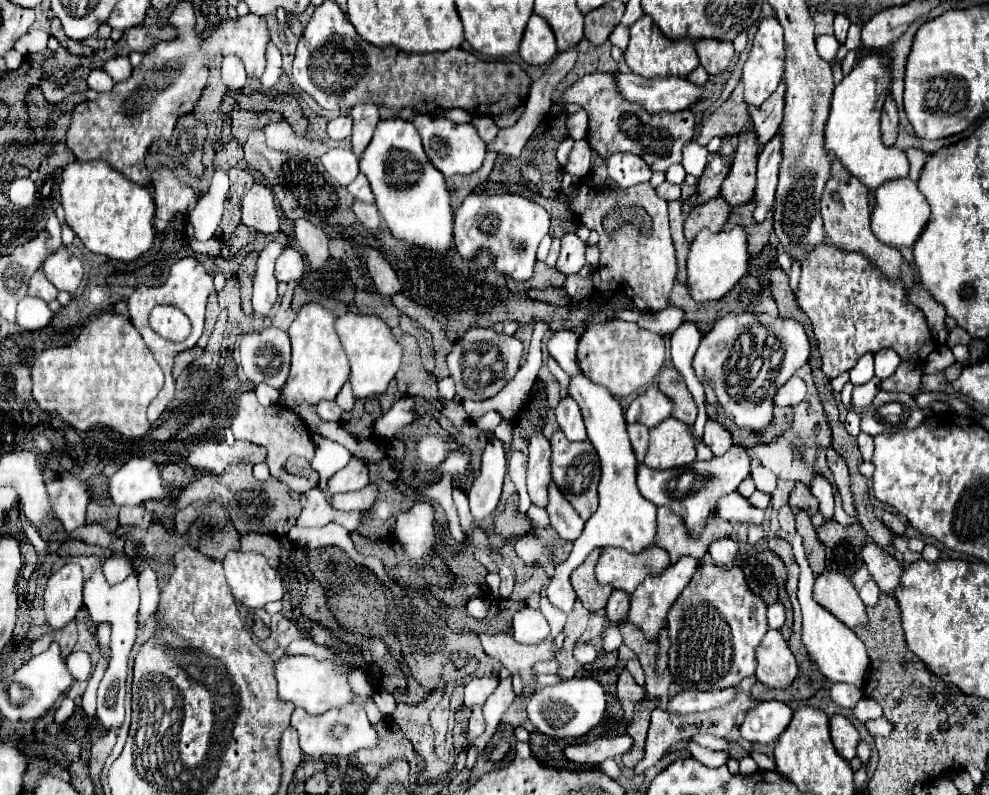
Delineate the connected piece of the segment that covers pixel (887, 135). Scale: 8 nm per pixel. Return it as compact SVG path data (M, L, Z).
M892 94L886 96L886 102L884 102L884 108L882 108L880 128L882 128L882 142L886 146L892 146L894 140L896 140L896 134L898 134L898 108L896 108Z

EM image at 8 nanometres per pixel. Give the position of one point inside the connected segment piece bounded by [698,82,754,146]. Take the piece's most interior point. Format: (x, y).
(732, 118)

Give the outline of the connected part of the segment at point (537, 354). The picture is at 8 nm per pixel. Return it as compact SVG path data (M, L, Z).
M538 322L534 326L528 358L520 366L520 370L516 372L512 382L508 382L508 386L504 386L504 390L500 390L494 398L488 398L488 400L462 402L472 420L484 416L490 410L500 412L506 420L514 420L520 414L520 410L524 408L524 404L530 396L530 390L534 386L536 374L538 374L540 364L542 364L542 340L544 340L546 332L548 332L548 326L544 322Z

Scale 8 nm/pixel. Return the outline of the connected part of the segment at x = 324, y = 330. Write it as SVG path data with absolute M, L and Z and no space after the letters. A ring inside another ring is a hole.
M310 302L300 308L296 320L290 324L288 336L292 342L292 368L284 390L290 400L306 400L312 406L318 400L334 400L342 384L348 380L350 364L334 330L334 322L336 316L332 310L324 308L322 304Z

